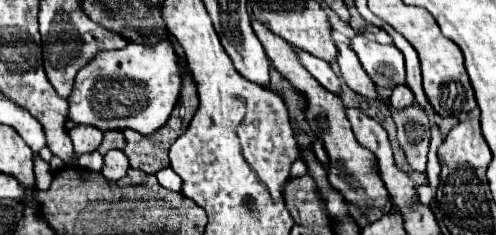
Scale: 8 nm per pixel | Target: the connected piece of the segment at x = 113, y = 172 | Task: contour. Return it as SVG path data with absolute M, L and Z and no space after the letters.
M109 150L105 154L105 164L103 164L101 174L107 180L119 180L127 174L127 170L129 170L129 160L121 150Z

